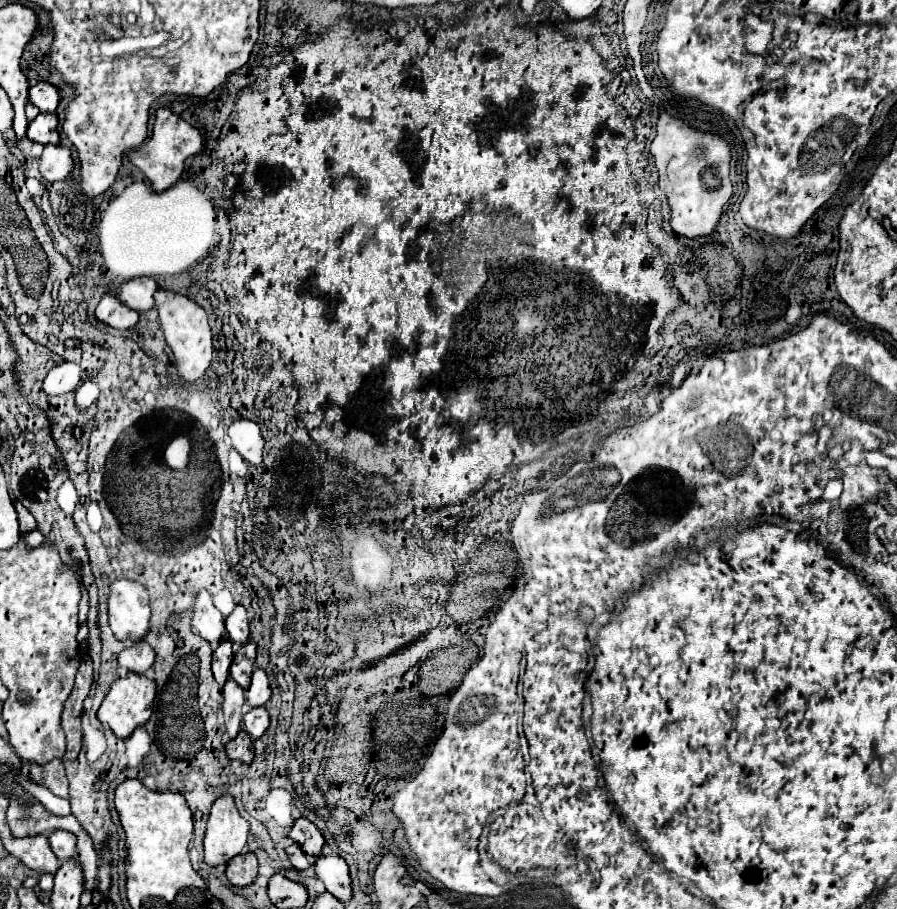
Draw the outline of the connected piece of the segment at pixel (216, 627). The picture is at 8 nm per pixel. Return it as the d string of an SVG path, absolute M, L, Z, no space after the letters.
M198 590L194 604L192 604L192 628L194 632L198 632L204 640L208 640L210 644L218 644L218 640L222 636L226 636L226 628L224 628L224 618L220 616L220 612L216 610L216 606L212 604L212 596L206 590Z

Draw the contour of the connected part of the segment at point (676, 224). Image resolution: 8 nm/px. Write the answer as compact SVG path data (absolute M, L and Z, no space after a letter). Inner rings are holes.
M662 108L660 132L654 138L650 152L660 174L660 188L668 196L672 210L672 230L688 238L712 234L722 216L722 202L728 202L732 196L732 184L728 178L732 156L726 140L722 140L718 134L696 130L680 118L668 116L668 112ZM696 148L704 148L704 154L696 156Z

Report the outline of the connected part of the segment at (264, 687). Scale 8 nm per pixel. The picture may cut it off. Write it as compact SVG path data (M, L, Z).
M256 668L252 672L252 680L250 680L250 686L246 690L246 704L256 708L256 706L264 706L270 698L270 682L268 682L268 676L262 668Z

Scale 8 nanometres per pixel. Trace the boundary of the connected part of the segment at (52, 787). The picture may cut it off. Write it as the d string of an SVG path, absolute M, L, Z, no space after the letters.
M52 760L42 766L36 766L30 762L30 778L46 786L54 796L68 798L68 782L66 782L62 760Z

